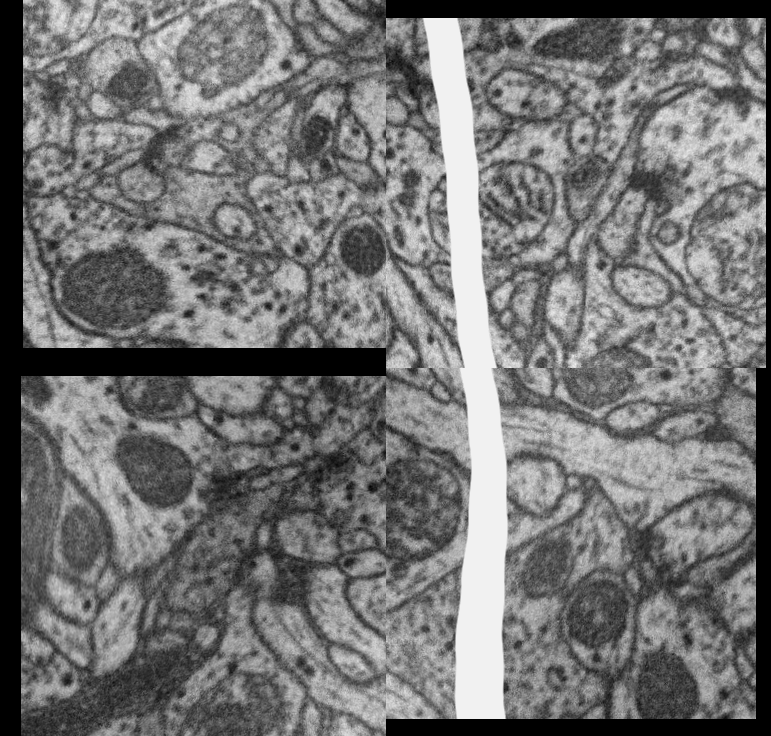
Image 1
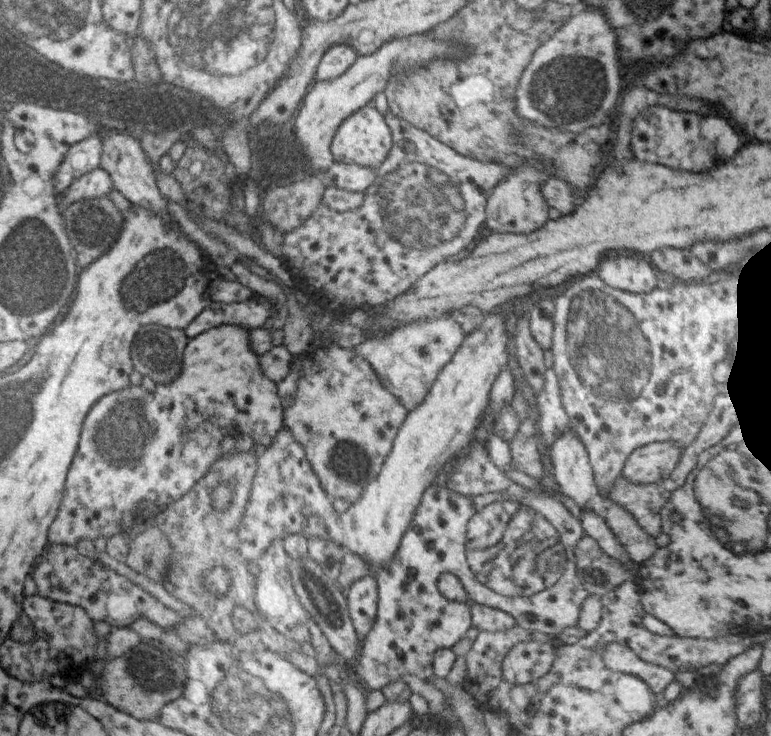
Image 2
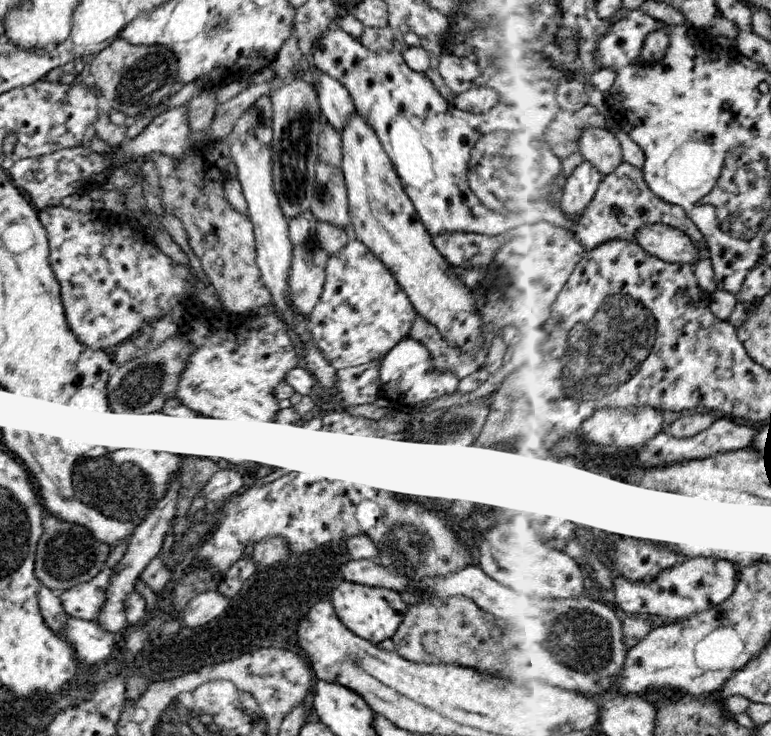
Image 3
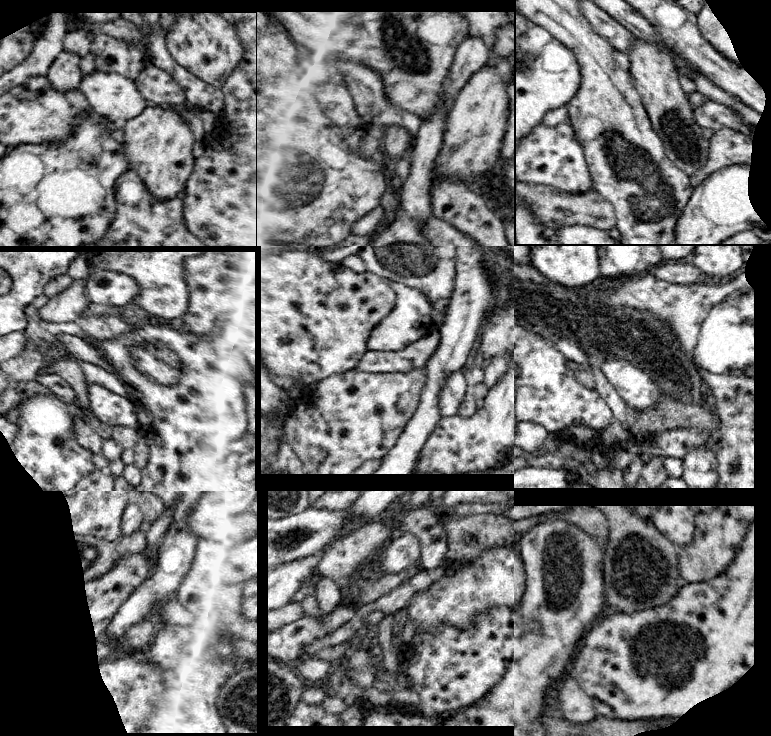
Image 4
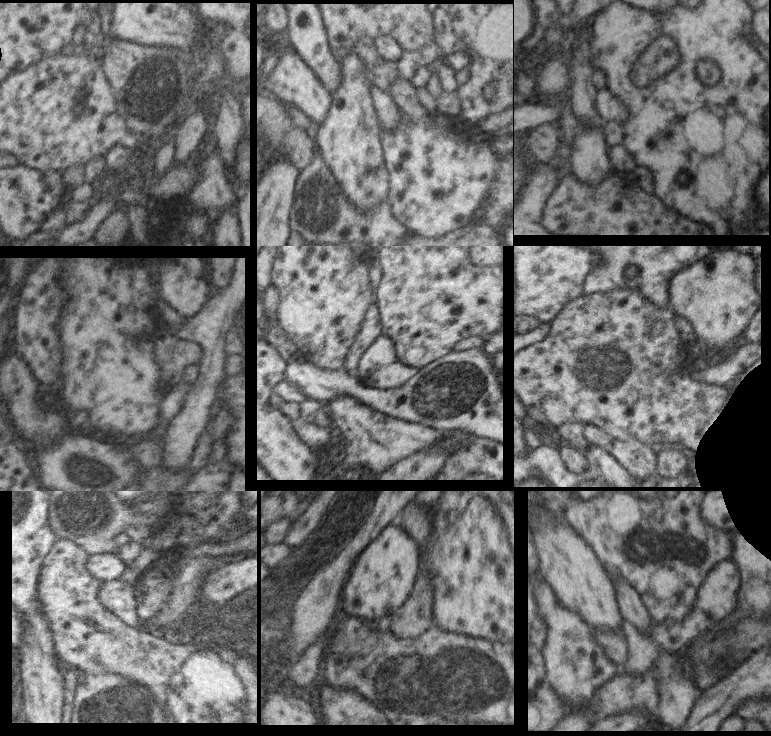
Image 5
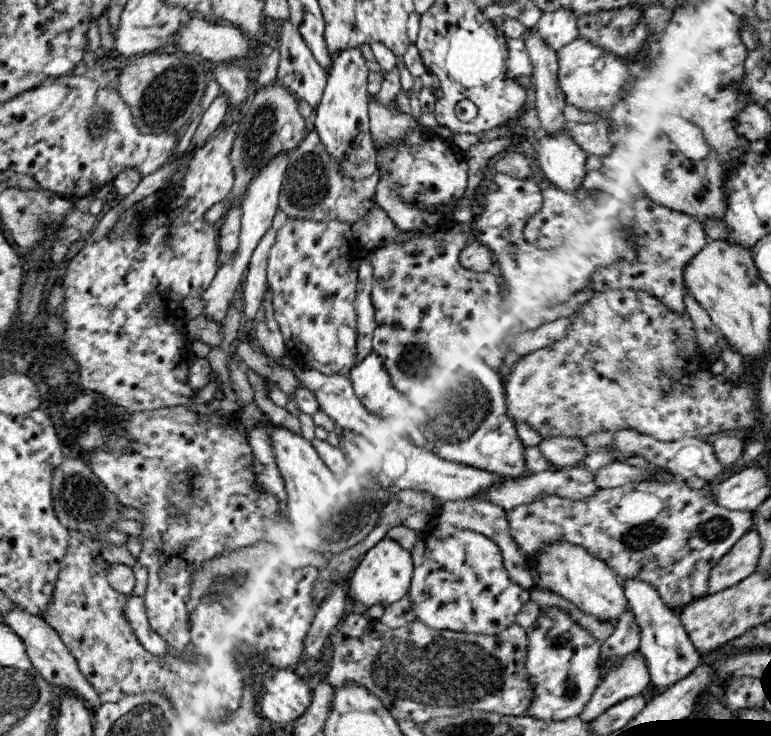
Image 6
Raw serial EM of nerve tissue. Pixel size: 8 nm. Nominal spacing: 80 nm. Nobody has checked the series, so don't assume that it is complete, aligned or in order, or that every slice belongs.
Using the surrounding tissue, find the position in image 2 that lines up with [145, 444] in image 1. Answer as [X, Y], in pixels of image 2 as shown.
[152, 296]

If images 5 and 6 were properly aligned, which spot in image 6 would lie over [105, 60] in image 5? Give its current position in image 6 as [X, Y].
[115, 78]

